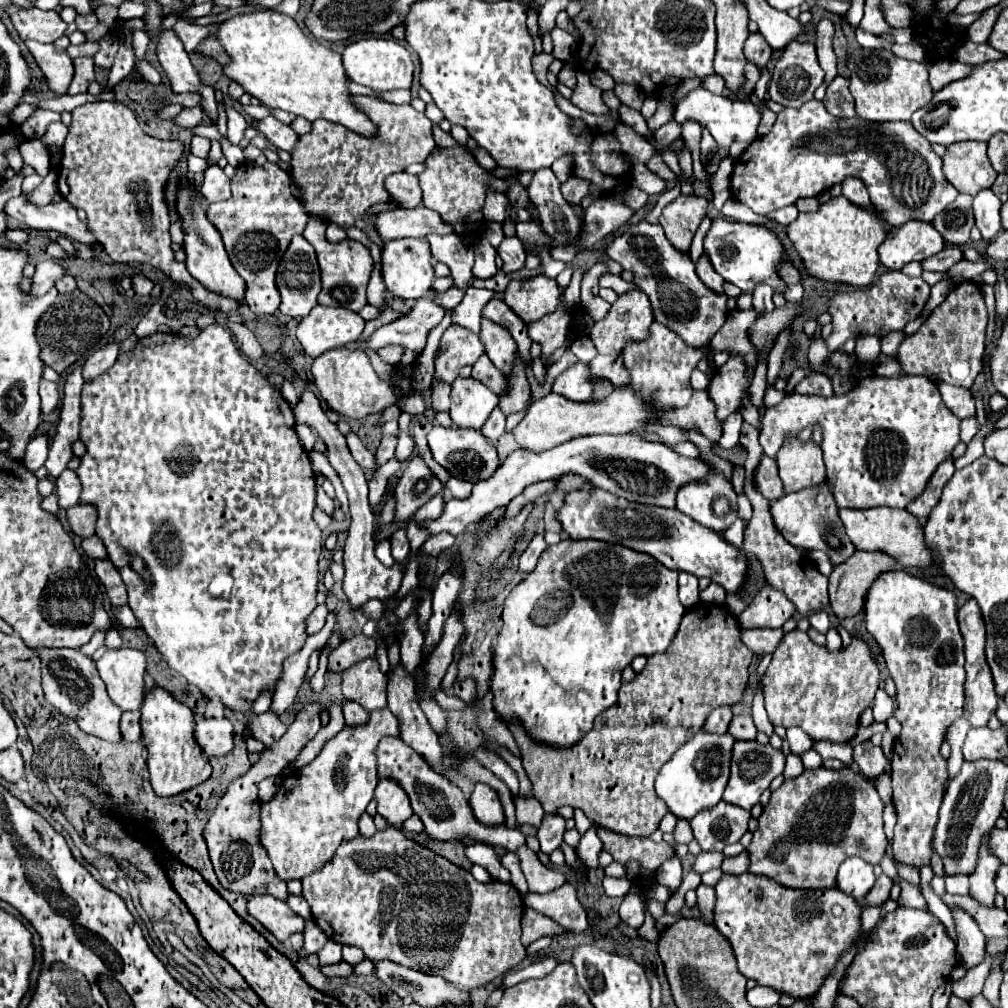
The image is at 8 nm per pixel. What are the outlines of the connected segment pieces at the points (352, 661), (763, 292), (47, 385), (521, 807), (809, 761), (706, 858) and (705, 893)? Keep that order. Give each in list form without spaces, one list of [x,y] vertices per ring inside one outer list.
[[[354,635],[352,639],[342,641],[342,645],[330,655],[328,669],[332,671],[344,671],[364,659],[376,659],[376,639]]]
[[[756,287],[756,291],[754,291],[754,309],[758,311],[758,317],[774,311],[772,295],[774,295],[774,291],[770,287]]]
[[[42,379],[40,383],[40,397],[42,397],[42,413],[52,413],[60,401],[60,393],[58,393],[58,383],[46,381]]]
[[[520,795],[512,797],[514,805],[516,805],[516,819],[518,823],[530,823],[534,827],[540,825],[540,805],[534,797],[530,799],[522,799]]]
[[[810,749],[802,755],[802,763],[804,763],[804,769],[818,769],[822,765],[822,757],[814,749]]]
[[[702,851],[702,853],[696,857],[696,863],[694,863],[692,871],[696,871],[696,873],[706,873],[706,871],[710,871],[710,869],[716,869],[716,867],[722,863],[722,859],[724,859],[722,853],[716,853],[716,851],[704,853],[704,851]]]
[[[700,885],[696,889],[698,893],[698,909],[702,913],[702,919],[714,919],[714,905],[716,905],[716,891],[712,887]]]

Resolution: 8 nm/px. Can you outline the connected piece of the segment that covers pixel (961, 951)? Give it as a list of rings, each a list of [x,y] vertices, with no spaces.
[[[952,907],[952,917],[956,923],[956,935],[958,935],[958,963],[964,967],[978,965],[984,959],[984,945],[986,937],[982,935],[978,923],[972,919],[968,911],[962,907]]]

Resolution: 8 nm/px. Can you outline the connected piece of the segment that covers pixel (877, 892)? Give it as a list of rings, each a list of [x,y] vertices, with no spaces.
[[[876,881],[876,885],[872,887],[872,891],[866,895],[866,905],[880,907],[890,897],[892,885],[894,885],[892,881]]]

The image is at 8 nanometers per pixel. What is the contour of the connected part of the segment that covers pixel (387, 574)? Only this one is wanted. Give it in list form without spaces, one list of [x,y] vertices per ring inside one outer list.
[[[304,387],[302,395],[300,395],[300,401],[292,409],[294,409],[296,423],[306,423],[308,427],[314,427],[318,431],[320,439],[326,443],[326,447],[328,447],[326,453],[328,453],[330,465],[340,475],[342,485],[344,485],[344,489],[348,493],[348,499],[350,499],[352,525],[348,529],[348,539],[346,539],[346,545],[344,545],[344,569],[346,569],[344,593],[346,593],[348,601],[352,603],[354,609],[360,609],[368,599],[374,599],[374,597],[380,599],[380,601],[390,599],[400,589],[404,569],[408,567],[408,559],[402,561],[402,563],[394,563],[394,567],[388,567],[388,569],[376,559],[376,555],[374,555],[374,539],[370,539],[370,525],[374,525],[374,515],[372,515],[372,509],[368,505],[368,487],[366,487],[366,475],[364,475],[364,471],[360,471],[358,463],[352,459],[352,455],[350,455],[350,451],[346,447],[344,435],[326,417],[326,413],[322,409],[322,403],[312,393],[312,389]]]

